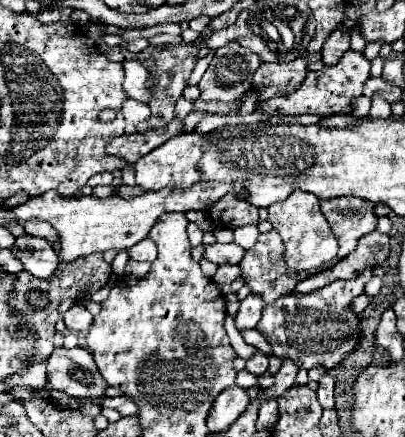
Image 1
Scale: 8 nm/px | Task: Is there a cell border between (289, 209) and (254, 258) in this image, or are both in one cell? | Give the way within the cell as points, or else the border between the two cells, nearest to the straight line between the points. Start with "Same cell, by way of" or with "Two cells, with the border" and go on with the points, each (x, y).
Two cells, with the border (274, 228), (281, 234), (281, 239), (284, 243), (283, 257), (287, 267), (299, 273)

